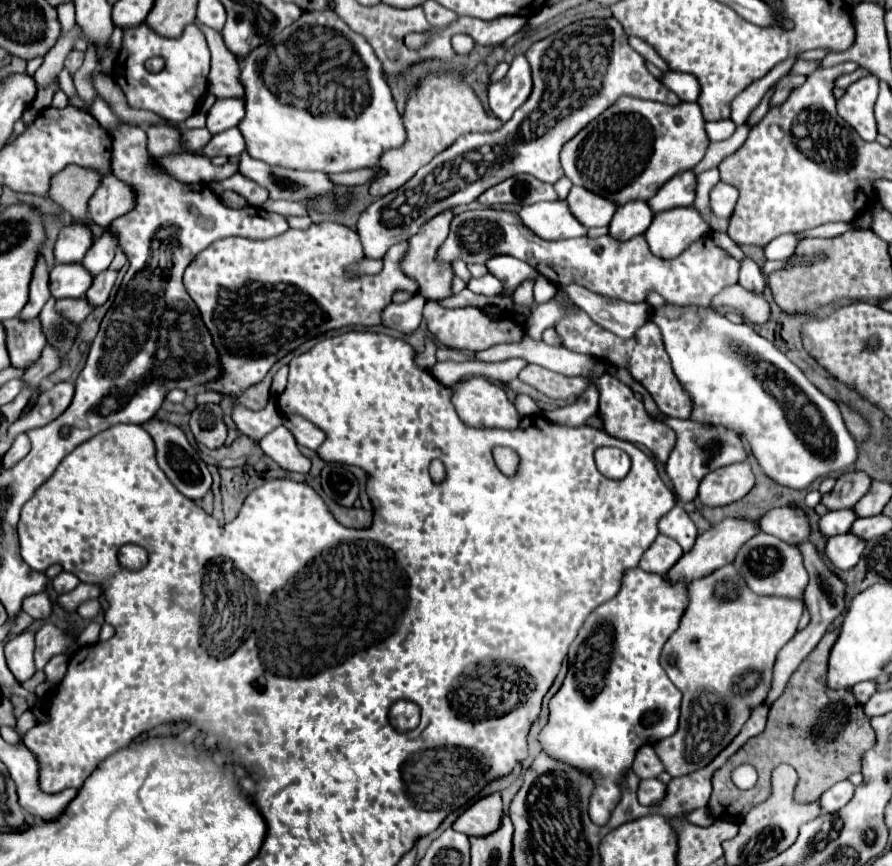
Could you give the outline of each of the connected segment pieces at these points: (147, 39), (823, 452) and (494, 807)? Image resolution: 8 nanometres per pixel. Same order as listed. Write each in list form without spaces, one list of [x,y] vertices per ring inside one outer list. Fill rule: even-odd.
[[[140,24],[136,28],[124,30],[124,42],[122,50],[116,56],[112,78],[116,82],[124,80],[126,86],[130,86],[122,90],[132,108],[150,110],[166,118],[168,122],[180,124],[194,114],[200,96],[204,94],[204,90],[208,90],[208,72],[210,72],[210,50],[206,46],[204,34],[198,30],[196,24],[186,26],[180,38],[158,36],[146,24]],[[154,56],[162,56],[166,60],[166,66],[158,74],[148,74],[144,62]]]
[[[674,304],[652,310],[652,322],[660,326],[674,374],[692,398],[690,420],[712,426],[720,424],[736,432],[748,442],[750,452],[758,460],[760,468],[772,480],[794,490],[806,490],[814,480],[838,476],[856,462],[858,446],[848,434],[838,406],[824,396],[796,364],[792,364],[778,348],[774,348],[772,342],[756,334],[752,326],[744,322],[734,324],[710,308],[678,308]],[[758,364],[768,364],[776,370],[782,370],[792,386],[818,408],[828,430],[824,440],[808,444],[808,440],[792,430],[784,406],[774,394],[764,390],[764,382],[756,376]]]
[[[494,792],[468,806],[456,818],[452,828],[468,836],[486,836],[500,826],[500,816],[502,816],[502,800],[500,794]]]

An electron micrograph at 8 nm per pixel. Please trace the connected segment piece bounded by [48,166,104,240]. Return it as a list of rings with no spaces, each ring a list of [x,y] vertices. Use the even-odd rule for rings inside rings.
[[[68,166],[52,178],[50,190],[48,190],[48,196],[54,202],[58,202],[58,206],[62,206],[68,214],[72,214],[72,218],[78,224],[84,224],[92,232],[94,240],[98,240],[100,234],[104,234],[104,228],[88,220],[86,206],[88,206],[88,198],[94,194],[100,180],[102,176],[96,174],[94,170],[80,168],[80,166]]]

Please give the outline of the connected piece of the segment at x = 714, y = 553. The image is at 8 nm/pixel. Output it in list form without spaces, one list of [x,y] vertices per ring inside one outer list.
[[[728,518],[728,520],[712,526],[708,532],[704,532],[704,534],[698,536],[698,540],[696,540],[696,544],[692,546],[690,552],[682,554],[682,558],[668,570],[666,578],[670,582],[686,582],[686,584],[690,584],[690,582],[702,578],[702,576],[706,576],[706,574],[710,574],[710,572],[714,572],[714,570],[730,564],[734,560],[740,544],[746,544],[754,534],[758,534],[756,520],[744,522],[744,520]]]

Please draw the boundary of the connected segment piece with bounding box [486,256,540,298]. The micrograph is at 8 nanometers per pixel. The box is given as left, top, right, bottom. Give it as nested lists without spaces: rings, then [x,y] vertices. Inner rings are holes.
[[[496,256],[496,258],[488,260],[486,266],[488,266],[490,274],[494,274],[502,282],[502,286],[504,286],[502,296],[508,296],[508,298],[512,298],[516,288],[520,284],[524,284],[526,280],[536,282],[540,278],[540,274],[530,264],[524,264],[522,260],[516,260],[512,256]]]

